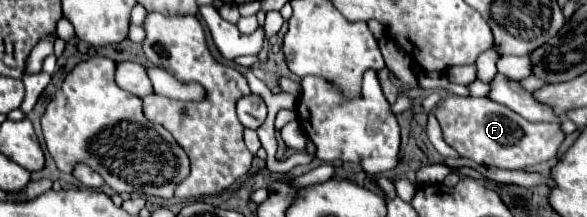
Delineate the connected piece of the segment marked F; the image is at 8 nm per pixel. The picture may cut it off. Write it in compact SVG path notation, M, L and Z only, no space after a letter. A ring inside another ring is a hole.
M448 96L434 114L442 126L444 140L452 148L456 148L460 156L504 170L522 170L526 166L536 166L556 158L558 148L566 138L560 124L528 122L522 116L506 110L504 106L490 102L488 98Z

